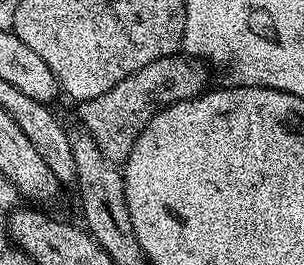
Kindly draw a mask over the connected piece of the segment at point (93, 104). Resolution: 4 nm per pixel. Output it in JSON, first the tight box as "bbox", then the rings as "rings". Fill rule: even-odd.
{"bbox":[79,53,209,165],"rings":[[[184,53],[150,61],[150,65],[130,73],[126,81],[118,81],[118,85],[102,93],[102,97],[83,100],[79,104],[79,126],[85,127],[91,133],[109,161],[123,165],[128,162],[128,154],[134,149],[134,141],[138,141],[144,124],[171,103],[186,101],[204,94],[209,86],[207,69],[209,68],[201,60],[189,58]]]}

